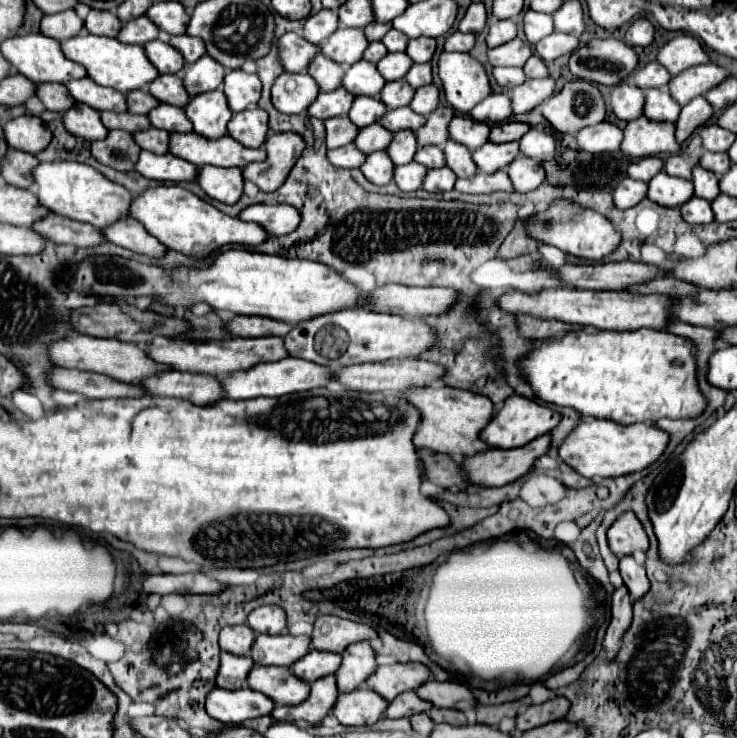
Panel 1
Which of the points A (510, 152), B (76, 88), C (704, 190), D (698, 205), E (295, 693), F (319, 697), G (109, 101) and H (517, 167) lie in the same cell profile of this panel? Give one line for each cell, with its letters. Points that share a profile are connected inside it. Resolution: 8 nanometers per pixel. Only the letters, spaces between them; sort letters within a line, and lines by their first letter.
A
B G
C
D
E
F
H

